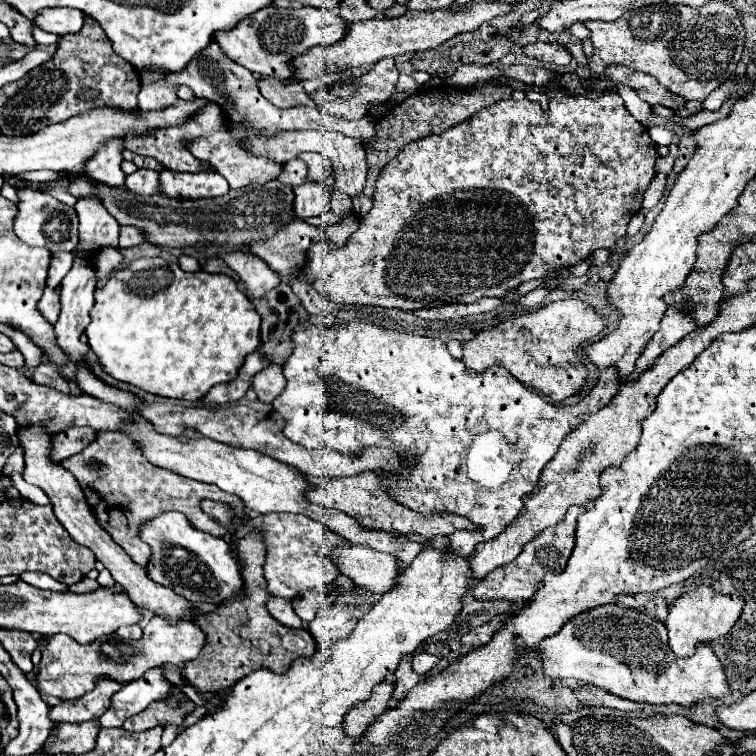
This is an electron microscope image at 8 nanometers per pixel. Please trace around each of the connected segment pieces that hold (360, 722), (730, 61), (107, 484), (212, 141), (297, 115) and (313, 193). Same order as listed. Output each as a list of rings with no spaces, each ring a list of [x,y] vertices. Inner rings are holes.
[[[382,683],[376,685],[372,689],[370,699],[356,703],[356,707],[352,707],[352,711],[348,711],[348,715],[344,717],[344,733],[348,733],[354,739],[364,737],[366,729],[378,719],[378,715],[382,715],[388,709],[388,701],[392,697],[392,685],[390,683]]]
[[[710,1],[704,7],[650,5],[628,11],[616,21],[584,23],[592,35],[594,55],[588,59],[592,77],[600,77],[610,65],[626,65],[656,77],[668,91],[704,101],[736,71],[744,51],[744,27],[740,11],[726,1]]]
[[[100,431],[96,435],[96,439],[84,451],[64,459],[62,465],[76,475],[80,487],[84,489],[84,495],[86,495],[88,503],[94,509],[94,515],[96,515],[98,523],[142,567],[146,567],[146,563],[150,559],[150,547],[144,541],[138,539],[138,527],[142,525],[142,521],[152,519],[152,517],[156,517],[164,511],[180,511],[180,513],[188,515],[190,523],[196,529],[218,535],[218,537],[226,537],[226,535],[232,533],[232,529],[226,529],[226,527],[218,525],[214,519],[210,519],[206,513],[202,513],[200,499],[230,503],[238,517],[242,515],[242,511],[246,513],[242,501],[236,495],[222,493],[216,485],[206,485],[202,481],[192,481],[192,479],[182,477],[174,471],[168,471],[168,469],[162,469],[162,467],[156,467],[156,465],[148,463],[144,459],[144,455],[138,451],[138,447],[134,445],[134,439],[128,437],[128,435],[122,435],[118,431]],[[94,461],[102,463],[104,469],[102,471],[90,469],[90,463],[94,463]]]
[[[208,133],[208,135],[192,141],[190,149],[192,149],[192,155],[214,165],[216,171],[230,183],[230,189],[240,189],[240,187],[246,187],[252,183],[268,183],[280,175],[282,165],[278,165],[270,159],[264,159],[264,157],[252,157],[238,143],[240,143],[240,135],[236,135],[236,133]]]
[[[212,41],[210,47],[204,47],[204,51],[196,53],[194,61],[186,67],[186,71],[182,73],[170,73],[166,77],[166,81],[160,83],[150,83],[150,85],[142,85],[142,91],[138,93],[138,107],[144,111],[150,109],[164,109],[170,103],[174,103],[174,87],[176,85],[188,85],[196,97],[206,97],[216,101],[232,119],[232,123],[236,125],[246,125],[252,129],[260,129],[264,133],[274,133],[274,131],[290,131],[290,129],[316,129],[316,131],[338,131],[344,133],[348,137],[354,137],[360,143],[368,143],[368,139],[372,139],[372,135],[376,135],[376,125],[372,117],[364,117],[360,121],[346,121],[340,119],[338,115],[328,115],[324,111],[320,111],[318,107],[292,107],[292,109],[278,109],[272,103],[268,103],[260,91],[258,85],[254,81],[254,77],[250,75],[248,69],[240,67],[238,63],[232,63],[232,59],[228,59],[216,41]]]
[[[334,173],[328,175],[324,181],[306,181],[294,187],[296,195],[296,217],[316,217],[330,211],[330,195],[334,191]]]

